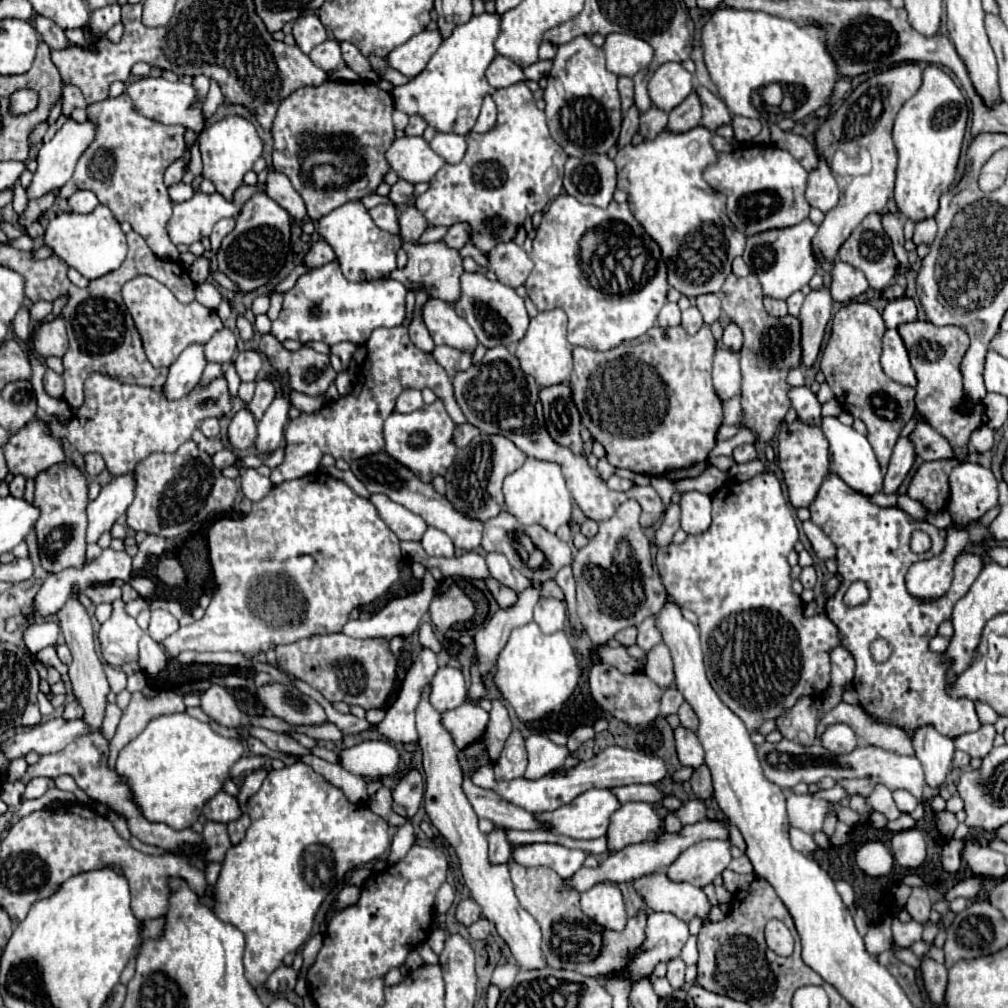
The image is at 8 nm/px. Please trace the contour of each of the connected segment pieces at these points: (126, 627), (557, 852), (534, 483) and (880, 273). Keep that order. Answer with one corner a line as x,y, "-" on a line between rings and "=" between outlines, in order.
115,600
111,618
99,628
99,644
105,662
111,666
123,666
137,660
137,642
141,636
143,630
137,626
135,618
125,612
125,604
=
533,842
533,844
523,844
523,846
513,846
511,856
515,864
549,866
561,878
571,878
583,866
587,854
583,850
571,850
559,844
=
527,458
525,464
509,474
503,484
505,494
505,506
511,514
517,516
519,522
525,526
529,524
541,524
549,532
555,532
561,524
567,524
573,512
573,498
567,488
567,482
563,478
561,466
555,462
545,462
537,458
=
869,214
867,218
863,218
863,222
851,232
851,236
843,242
843,246
839,248
839,260
847,262
859,270
863,270
863,274
869,280
869,286
875,290
883,290
893,282
893,276
897,272
897,260
893,256
893,248
891,248
891,240
887,236
887,232
883,230
881,224
881,214

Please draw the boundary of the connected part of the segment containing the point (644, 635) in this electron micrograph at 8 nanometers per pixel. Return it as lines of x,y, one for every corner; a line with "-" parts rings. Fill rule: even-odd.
645,618
639,624
639,636
637,636
637,646
641,646
645,652
649,652
655,644
659,644
663,640
663,636
659,634
659,628
655,624
655,618

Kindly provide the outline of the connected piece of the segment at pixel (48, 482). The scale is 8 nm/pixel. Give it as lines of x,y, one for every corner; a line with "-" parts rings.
61,462
55,464
43,472
39,472
39,476
35,478
35,504
41,508
41,516
35,524
37,530
37,540
39,540
39,554
41,554
41,564
47,572
61,572
67,566
83,566
85,562
85,530
87,530
87,504
89,504
89,496
87,496
87,478
83,474
83,470
73,464
73,462

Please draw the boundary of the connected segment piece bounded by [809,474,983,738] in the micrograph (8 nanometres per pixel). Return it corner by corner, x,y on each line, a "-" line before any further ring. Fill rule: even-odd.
829,474
821,484
817,498
809,506
811,522
815,522
837,546
837,564
841,586
837,594
827,600
825,614
841,630
843,646
853,654
857,668
853,678
853,688
859,694
863,710
873,714
881,722
891,722
901,726
911,734
923,724
933,724
945,736
959,736
973,732
981,726
975,706
967,704
965,698
951,698
945,694
945,676
951,668
951,660
929,650
929,640
937,636
937,628
943,620
951,620
953,606
959,598
967,594
971,584
981,572
983,558
975,552
963,552
955,558
953,582
943,598
915,598
907,592
905,574
911,564
921,558
939,556
945,546
945,532
909,516
897,506
877,506
867,494
849,488
839,476
-
925,530
931,536
931,550
925,554
913,554
909,548
911,532
-
863,580
871,596
865,604
849,608
843,604
843,594
851,582
-
875,638
889,640
893,654
885,664
873,662
869,654
869,644

